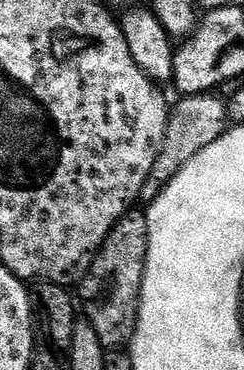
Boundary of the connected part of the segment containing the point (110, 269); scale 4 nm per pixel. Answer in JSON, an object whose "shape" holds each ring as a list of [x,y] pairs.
{"shape":[[[130,210],[114,224],[105,238],[105,243],[94,254],[89,273],[79,283],[79,306],[83,311],[84,321],[89,322],[91,328],[95,328],[95,336],[99,336],[99,340],[109,352],[128,347],[137,331],[141,285],[149,243],[149,219],[142,211],[140,214],[139,210]]]}

